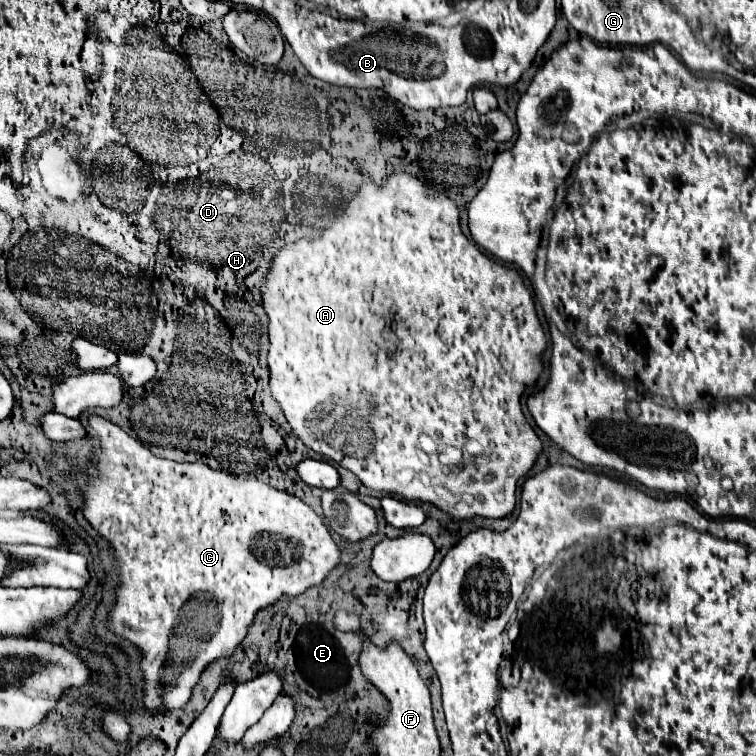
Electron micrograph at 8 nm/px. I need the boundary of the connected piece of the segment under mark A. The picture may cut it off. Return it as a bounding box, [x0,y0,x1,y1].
[259,172,547,520]

